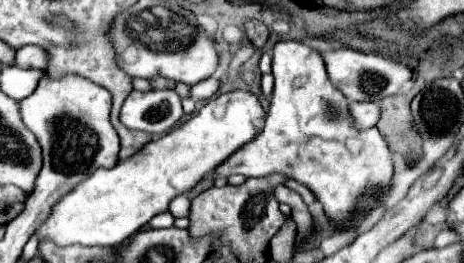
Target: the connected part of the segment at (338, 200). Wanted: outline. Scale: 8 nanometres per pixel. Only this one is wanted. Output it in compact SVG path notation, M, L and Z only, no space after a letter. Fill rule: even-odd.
M280 40L278 44L274 44L274 58L272 58L272 74L276 78L276 84L274 84L274 92L272 92L272 98L270 98L270 108L268 108L268 120L266 120L266 126L264 130L252 140L248 142L244 148L236 150L236 154L232 154L228 160L224 160L212 174L212 178L218 178L218 176L230 176L230 174L242 174L246 178L258 178L258 176L268 176L268 174L284 174L288 178L294 178L298 180L300 184L304 184L306 188L312 190L312 194L316 196L316 200L322 204L326 216L338 224L346 224L350 218L354 218L358 214L358 208L360 208L360 200L362 196L366 194L382 194L388 186L390 186L390 180L392 180L392 152L388 150L388 144L386 140L382 138L382 134L378 132L378 128L368 128L368 130L358 130L348 114L348 100L344 98L344 94L340 94L340 90L336 90L326 74L326 66L324 66L324 60L320 54L316 54L314 48L302 44L302 42L296 42L296 40Z

